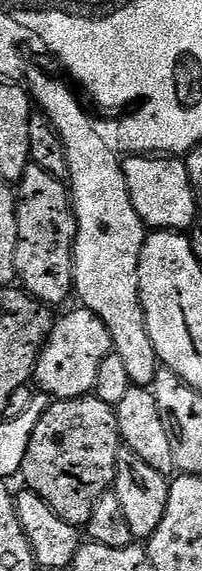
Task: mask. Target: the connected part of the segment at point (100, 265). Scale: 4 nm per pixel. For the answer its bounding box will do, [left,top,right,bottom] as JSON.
[23,63,159,386]

